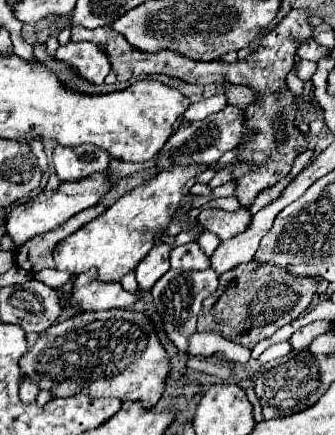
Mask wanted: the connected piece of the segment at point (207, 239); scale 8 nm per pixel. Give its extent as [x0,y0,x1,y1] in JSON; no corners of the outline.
[199,232,219,256]

